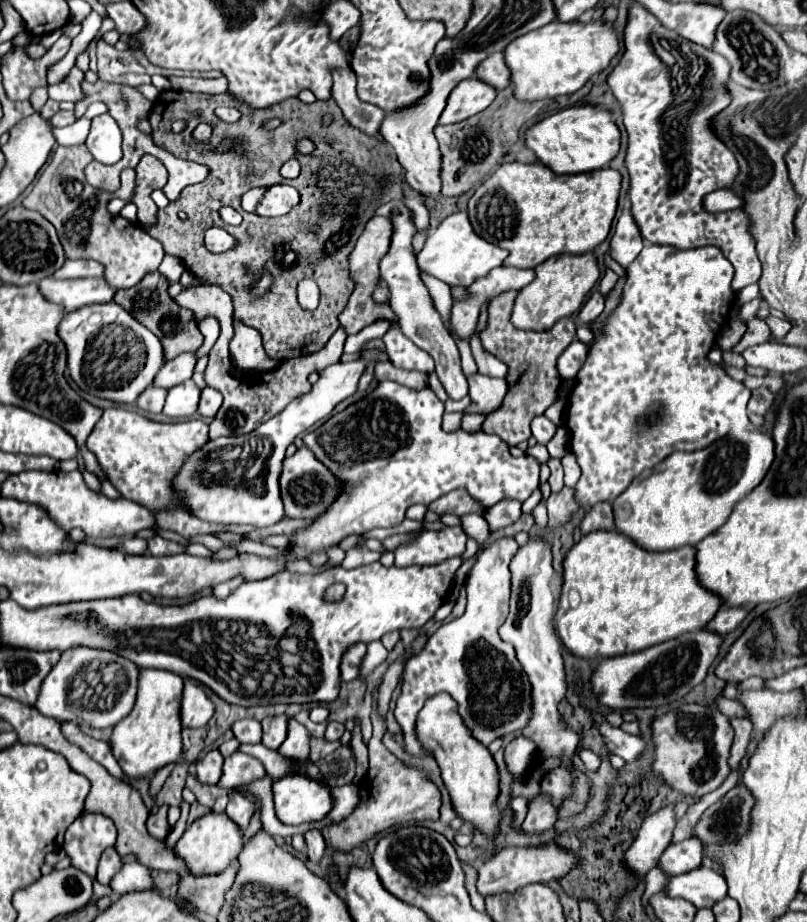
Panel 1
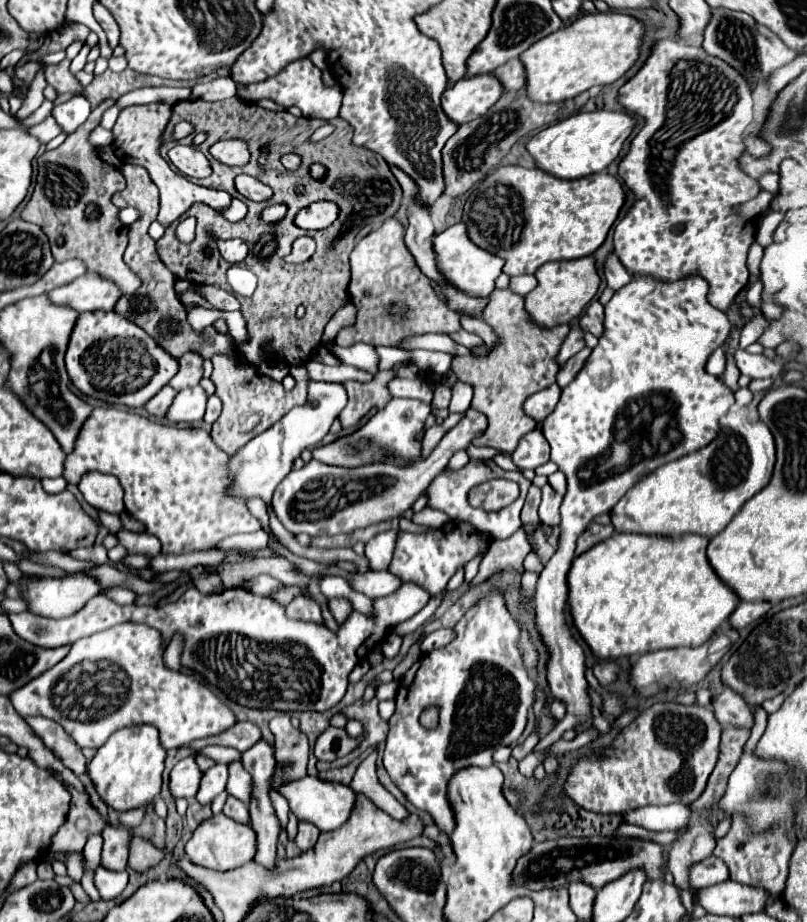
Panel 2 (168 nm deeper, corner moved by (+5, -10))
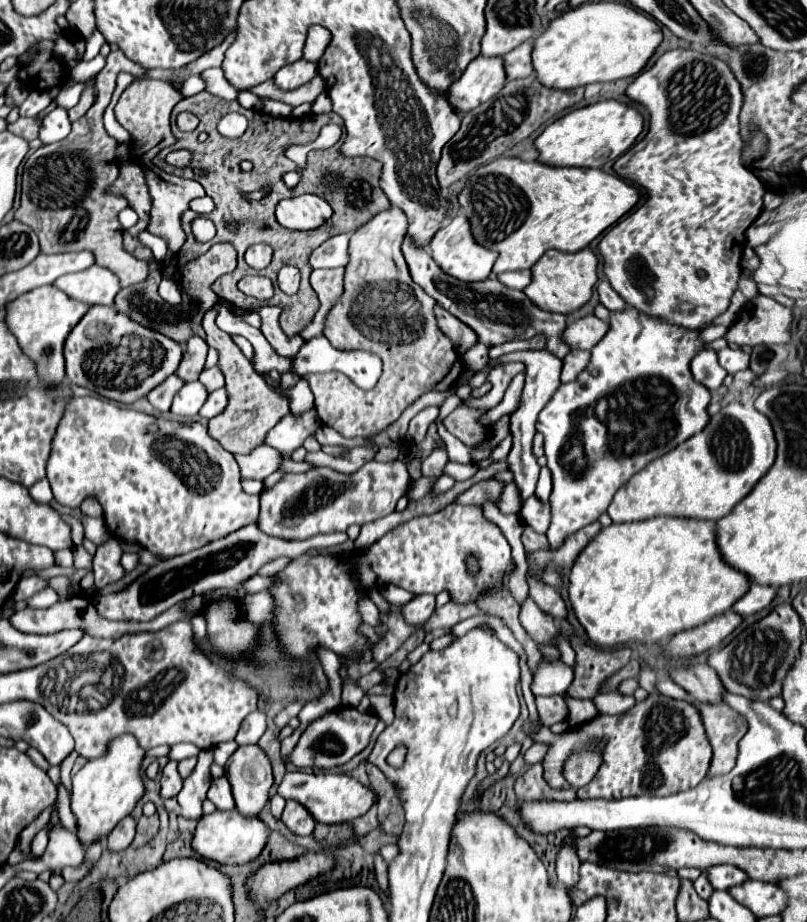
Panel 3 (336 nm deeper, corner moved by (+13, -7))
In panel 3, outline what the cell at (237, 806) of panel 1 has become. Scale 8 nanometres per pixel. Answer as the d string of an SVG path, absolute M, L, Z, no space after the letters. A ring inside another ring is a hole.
M227 777L213 779L211 789L209 789L207 797L215 803L215 807L217 807L217 809L223 809L223 811L231 811L231 809L235 809L235 801L233 801L231 785L229 785Z

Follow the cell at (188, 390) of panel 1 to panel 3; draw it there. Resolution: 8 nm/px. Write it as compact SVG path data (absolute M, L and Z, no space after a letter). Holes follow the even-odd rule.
M199 381L185 383L173 399L171 413L179 415L179 417L193 417L199 413L205 399L207 399L207 389Z

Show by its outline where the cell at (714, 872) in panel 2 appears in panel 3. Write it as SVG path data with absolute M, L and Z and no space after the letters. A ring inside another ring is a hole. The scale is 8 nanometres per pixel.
M713 865L707 869L707 879L713 885L713 889L729 889L741 881L747 879L747 873L741 871L735 865Z

